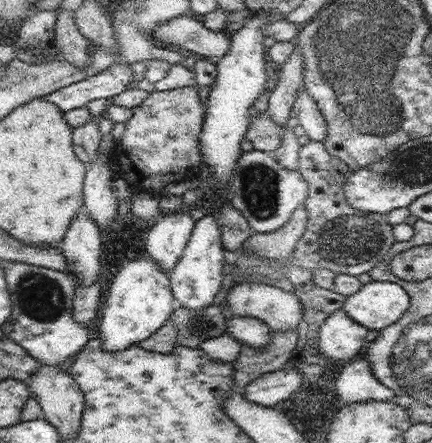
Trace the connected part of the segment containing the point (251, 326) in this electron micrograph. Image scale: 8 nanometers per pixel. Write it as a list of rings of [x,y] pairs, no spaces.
[[[234,315],[226,326],[227,333],[241,344],[265,348],[273,337],[273,330],[265,322],[251,316]]]

